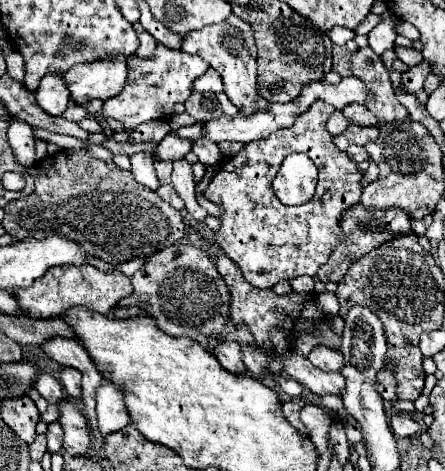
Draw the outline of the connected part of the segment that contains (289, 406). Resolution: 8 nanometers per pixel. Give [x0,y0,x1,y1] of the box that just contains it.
[282,398,308,434]

